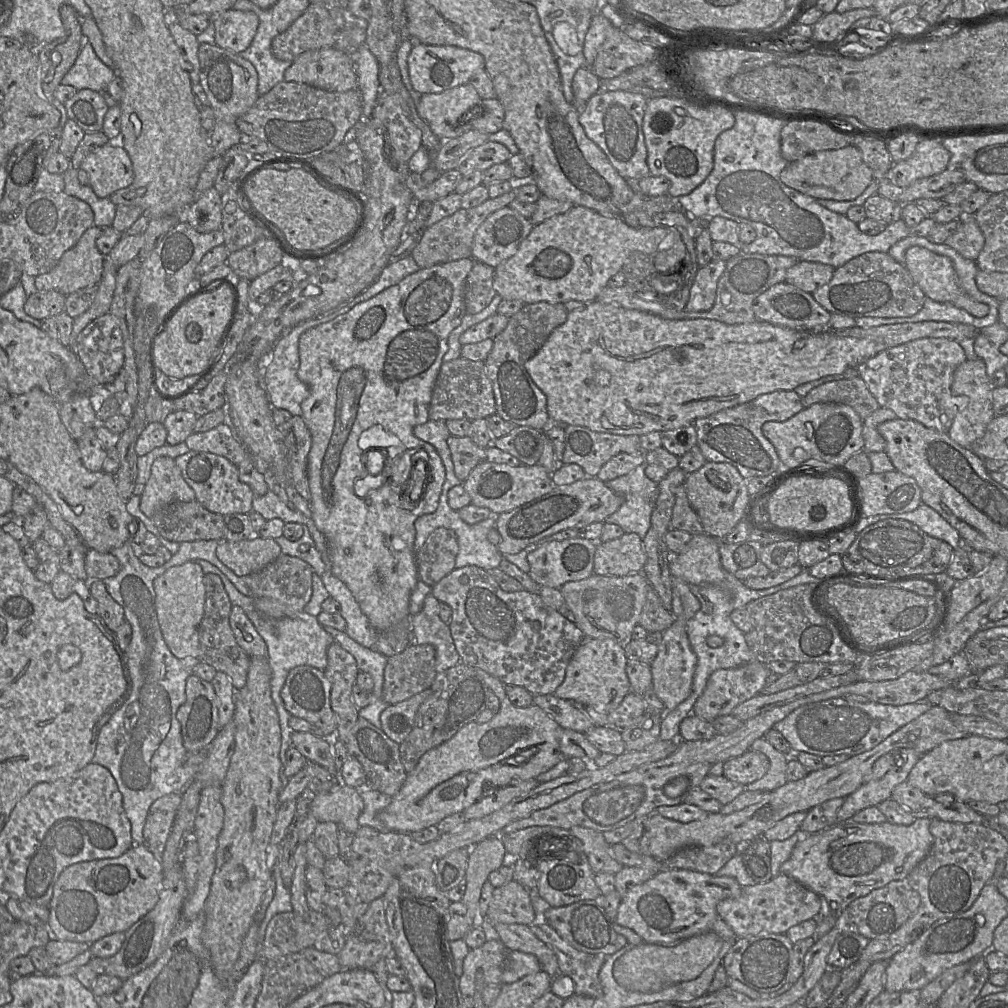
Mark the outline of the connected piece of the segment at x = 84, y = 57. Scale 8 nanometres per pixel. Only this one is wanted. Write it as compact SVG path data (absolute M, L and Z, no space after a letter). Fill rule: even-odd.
M84 40L75 63L62 78L61 84L73 86L78 91L91 89L101 92L110 108L119 104L106 91L107 85L115 76L116 71L103 63L95 53L91 43Z

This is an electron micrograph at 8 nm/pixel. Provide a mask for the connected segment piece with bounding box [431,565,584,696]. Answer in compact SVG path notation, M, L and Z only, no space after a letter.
M473 565L455 568L432 586L431 594L452 609L449 628L461 663L484 670L505 685L521 686L533 696L555 692L565 678L570 659L584 640L582 631L545 604L539 594L526 590L505 592L489 571Z

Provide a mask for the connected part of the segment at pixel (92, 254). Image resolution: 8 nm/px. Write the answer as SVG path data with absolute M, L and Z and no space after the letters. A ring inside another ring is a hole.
M88 228L78 242L67 250L57 265L35 277L37 291L57 291L64 296L99 283L105 256L96 247L102 228Z

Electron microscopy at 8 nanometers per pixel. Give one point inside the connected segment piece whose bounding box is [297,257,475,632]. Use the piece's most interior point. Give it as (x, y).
(370, 372)

